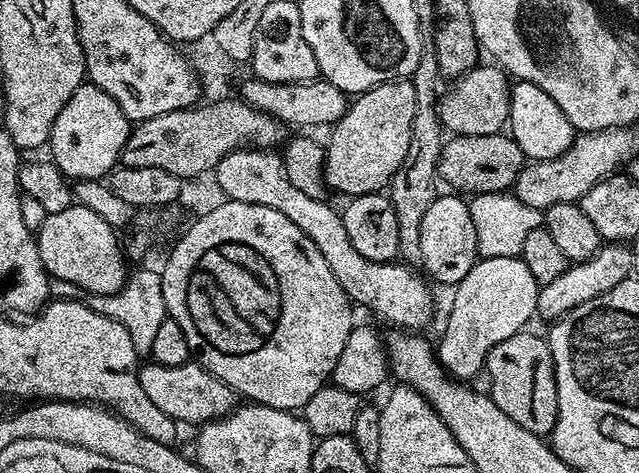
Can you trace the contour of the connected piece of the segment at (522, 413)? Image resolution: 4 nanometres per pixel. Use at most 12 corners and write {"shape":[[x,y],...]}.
{"shape":[[530,330],[489,351],[487,395],[545,438],[559,398],[548,339]]}

